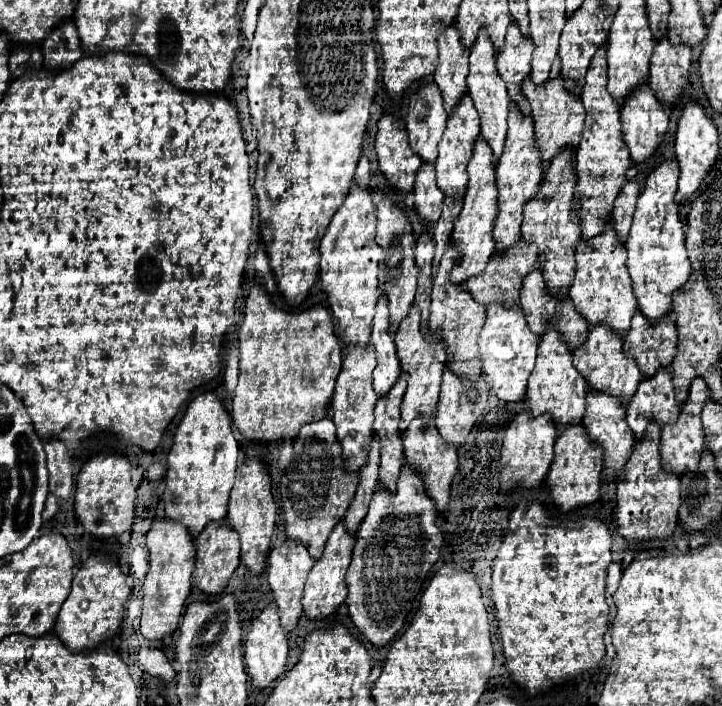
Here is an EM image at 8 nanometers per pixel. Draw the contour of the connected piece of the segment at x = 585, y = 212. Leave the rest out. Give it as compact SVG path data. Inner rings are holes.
M601 45L601 49L597 49L589 71L585 75L585 87L581 93L583 105L585 105L585 129L583 129L583 137L581 143L575 151L577 163L577 199L581 201L581 209L579 209L579 219L581 219L581 235L583 237L595 237L599 235L605 225L605 221L611 215L613 209L613 201L619 193L619 189L625 185L627 181L627 169L631 167L631 157L627 151L627 145L623 141L623 133L621 133L621 119L619 119L619 105L615 101L615 97L607 91L607 47Z

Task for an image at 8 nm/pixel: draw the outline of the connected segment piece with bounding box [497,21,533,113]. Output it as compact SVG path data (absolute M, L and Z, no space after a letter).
M515 21L509 23L505 45L497 53L497 71L507 83L509 97L519 105L523 113L529 113L529 101L521 93L523 79L531 73L533 39L523 35Z

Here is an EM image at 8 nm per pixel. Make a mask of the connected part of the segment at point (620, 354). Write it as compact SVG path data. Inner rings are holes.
M605 323L593 327L589 331L585 345L579 345L573 351L573 365L587 379L589 387L593 387L597 391L611 393L615 397L621 397L623 403L629 401L629 397L635 393L635 389L641 381L641 371L637 369L637 361L633 361L633 357L629 357L625 353L621 335L615 333L613 329L609 329L609 325L605 325Z

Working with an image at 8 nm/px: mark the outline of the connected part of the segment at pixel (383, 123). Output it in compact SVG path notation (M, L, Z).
M383 113L377 123L375 151L379 169L389 183L399 191L409 193L413 189L413 179L421 165L421 157L413 153L407 139L407 129L391 113Z

